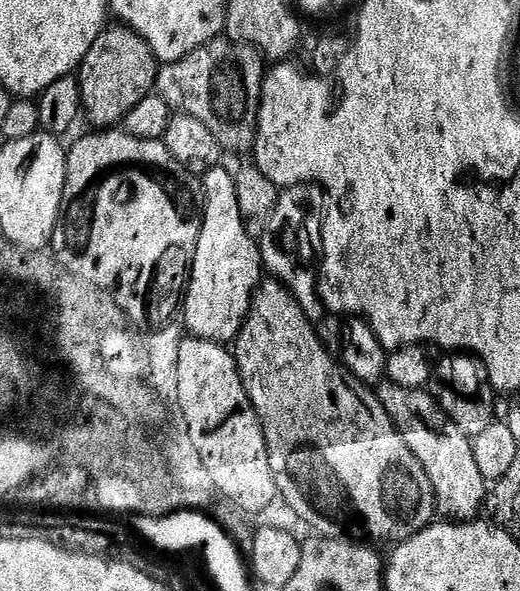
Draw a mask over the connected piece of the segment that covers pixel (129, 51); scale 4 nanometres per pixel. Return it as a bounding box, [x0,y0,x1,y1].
[87,24,159,130]

